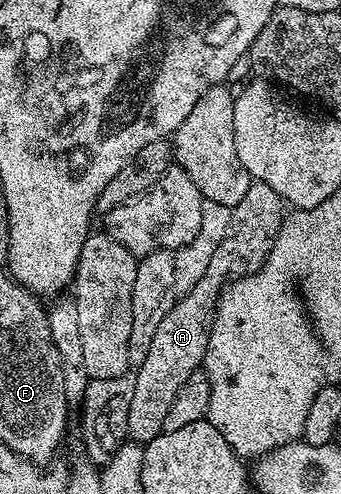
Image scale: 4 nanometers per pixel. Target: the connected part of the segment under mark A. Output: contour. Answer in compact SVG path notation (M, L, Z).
M253 181L243 201L231 208L229 230L218 238L216 249L209 255L207 269L203 269L203 277L199 277L193 288L184 292L173 304L171 313L163 317L159 329L155 329L155 337L151 337L151 349L147 349L143 365L135 368L135 393L131 396L131 409L127 409L127 435L132 442L144 445L161 435L163 421L179 389L187 377L191 377L191 373L198 371L205 362L222 291L232 280L254 275L274 254L283 218L281 207L283 200L275 189L271 189L271 185Z

